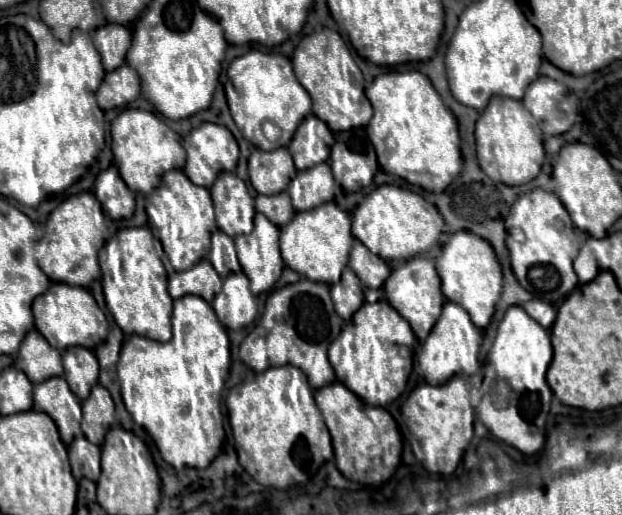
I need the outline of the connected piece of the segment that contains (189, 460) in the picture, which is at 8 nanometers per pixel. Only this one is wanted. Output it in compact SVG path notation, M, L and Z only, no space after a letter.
M185 295L173 303L173 337L167 343L155 343L147 337L131 335L123 347L117 363L121 381L121 395L133 421L153 437L161 457L175 469L183 467L207 467L213 457L222 450L225 432L223 428L221 395L225 379L229 375L231 356L230 341L225 327L219 323L213 307L197 295Z

